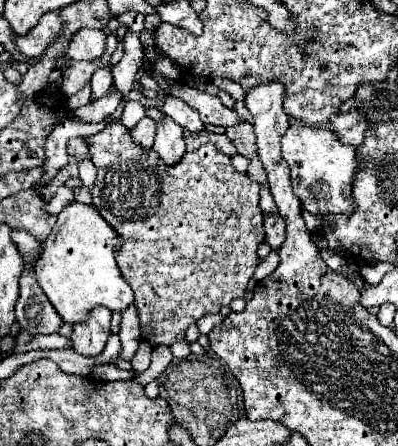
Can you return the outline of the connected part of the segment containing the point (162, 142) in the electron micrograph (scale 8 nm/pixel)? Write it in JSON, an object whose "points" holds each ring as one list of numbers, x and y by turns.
{"points":[[171,118,159,120,157,122,157,136,153,150,159,154,159,158,165,164,177,164,183,154,185,154,185,144,183,144,183,128,173,122]]}

